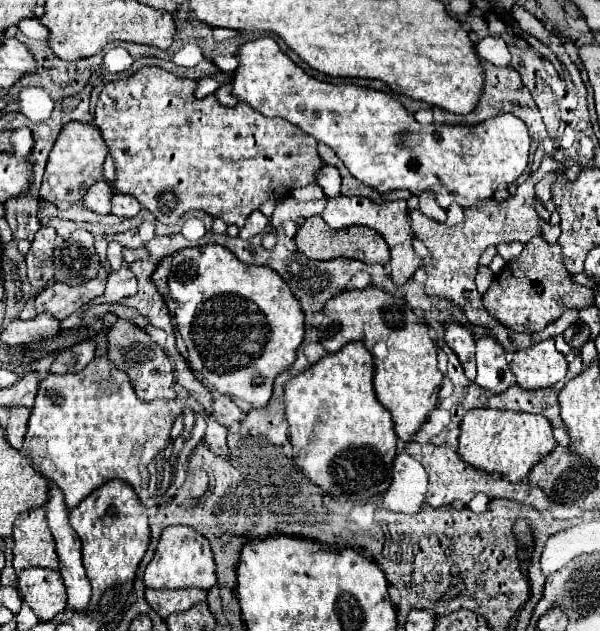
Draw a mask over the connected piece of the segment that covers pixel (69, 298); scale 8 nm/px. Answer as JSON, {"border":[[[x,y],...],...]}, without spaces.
{"border":[[[100,266],[96,276],[80,286],[68,286],[68,284],[60,284],[60,282],[46,286],[35,298],[37,314],[50,312],[58,320],[68,318],[82,304],[104,294],[106,278],[108,278],[108,272],[104,266]]]}

